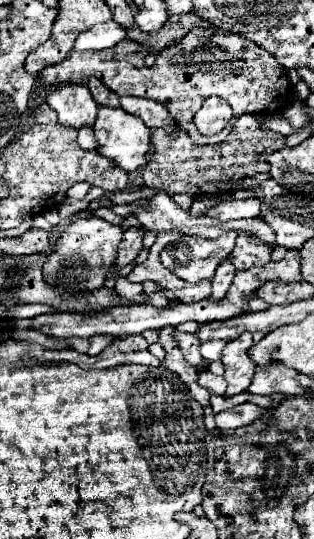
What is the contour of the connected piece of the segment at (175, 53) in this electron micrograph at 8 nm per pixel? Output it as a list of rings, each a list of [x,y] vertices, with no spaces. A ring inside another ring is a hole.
[[[192,28],[180,42],[164,48],[164,50],[152,50],[152,48],[146,48],[134,40],[122,40],[118,42],[114,48],[108,48],[108,50],[100,51],[86,51],[86,52],[68,52],[66,60],[62,60],[62,64],[56,64],[56,66],[50,66],[46,68],[46,72],[40,74],[42,78],[42,84],[44,86],[58,86],[58,84],[68,84],[68,82],[80,82],[88,76],[96,76],[100,78],[110,90],[114,90],[118,96],[138,96],[138,98],[152,98],[160,104],[166,104],[168,112],[174,116],[174,120],[178,122],[178,126],[188,132],[188,136],[192,138],[194,144],[218,144],[222,142],[232,126],[236,124],[236,120],[242,116],[242,114],[260,114],[260,116],[274,116],[274,114],[282,114],[286,110],[286,106],[290,104],[290,98],[294,96],[292,94],[292,84],[286,76],[286,68],[278,66],[276,58],[266,52],[264,48],[260,48],[258,44],[250,42],[246,36],[238,36],[234,32],[226,32],[222,28]],[[146,54],[154,54],[154,62],[150,64],[150,60],[146,60]],[[208,96],[220,96],[222,100],[226,100],[232,110],[234,110],[234,116],[232,120],[228,122],[228,126],[216,134],[214,138],[202,138],[195,125],[192,123],[192,116],[200,110],[202,102],[208,98]]]

